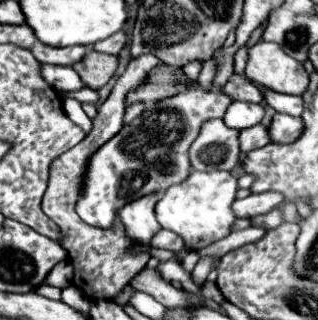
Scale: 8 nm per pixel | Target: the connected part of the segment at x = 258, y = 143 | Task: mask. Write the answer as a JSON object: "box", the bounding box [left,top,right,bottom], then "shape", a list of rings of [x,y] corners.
{"box":[239,124,273,152],"shape":[[[257,124],[257,126],[241,130],[239,142],[241,142],[241,152],[251,152],[255,148],[263,148],[263,146],[271,144],[273,140],[269,136],[269,130],[263,124]]]}

